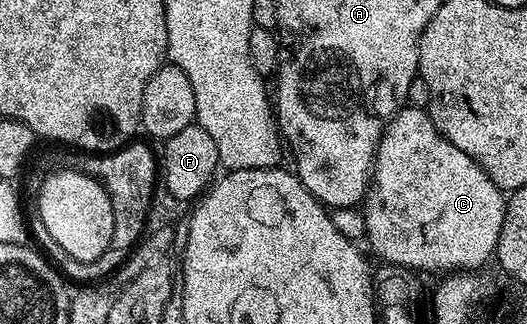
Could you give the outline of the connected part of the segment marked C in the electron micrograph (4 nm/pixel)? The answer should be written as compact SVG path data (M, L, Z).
M403 107L386 122L386 130L383 131L382 137L378 140L378 149L374 153L374 164L372 166L372 176L370 178L370 187L366 190L366 200L364 210L366 209L366 237L370 240L369 252L375 253L378 257L383 257L387 266L401 267L407 271L418 271L416 269L446 269L442 271L474 271L486 260L495 256L500 239L500 227L504 223L506 214L506 197L503 190L488 179L488 175L475 161L460 147L456 147L451 141L440 132L432 123L429 112L423 109L411 109Z

